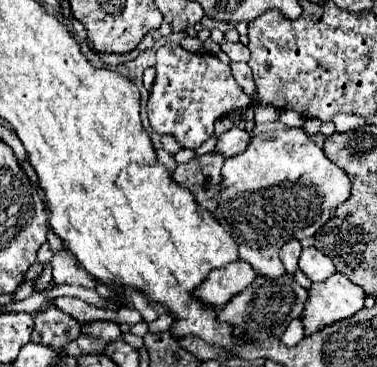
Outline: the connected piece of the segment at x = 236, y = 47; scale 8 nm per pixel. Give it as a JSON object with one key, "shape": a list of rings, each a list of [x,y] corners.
{"shape":[[[224,40],[220,44],[220,48],[222,48],[222,52],[228,54],[228,58],[232,62],[248,62],[248,58],[250,58],[250,50],[242,42],[226,42]]]}

